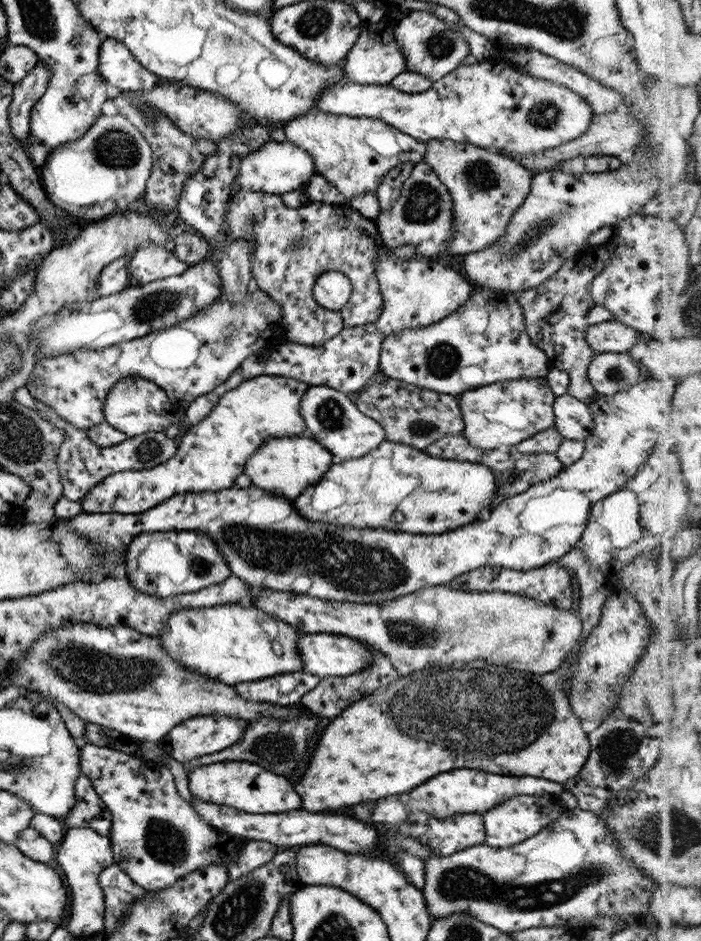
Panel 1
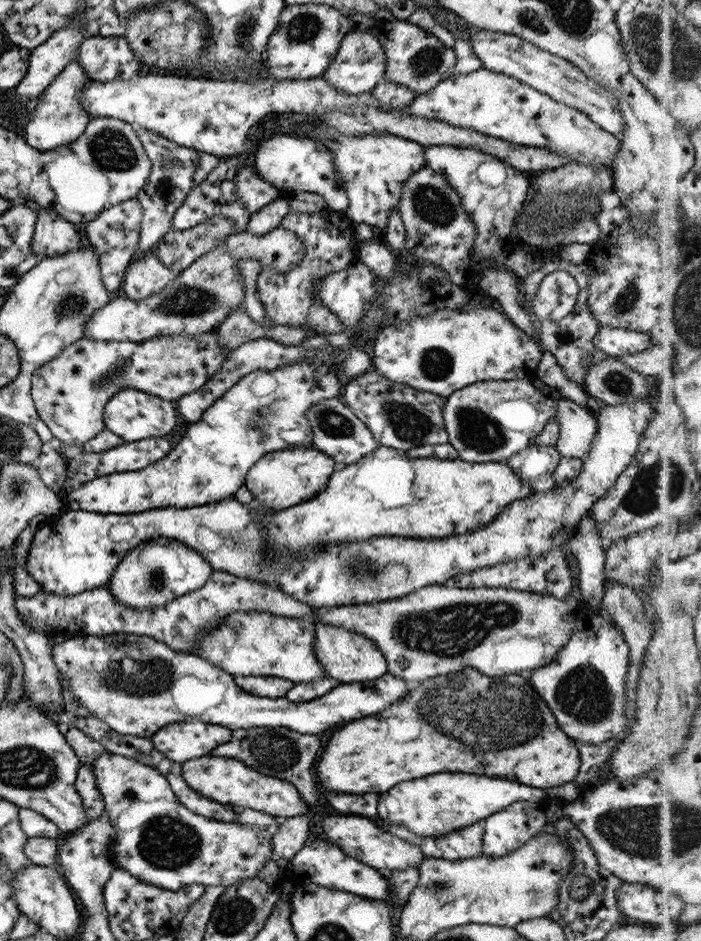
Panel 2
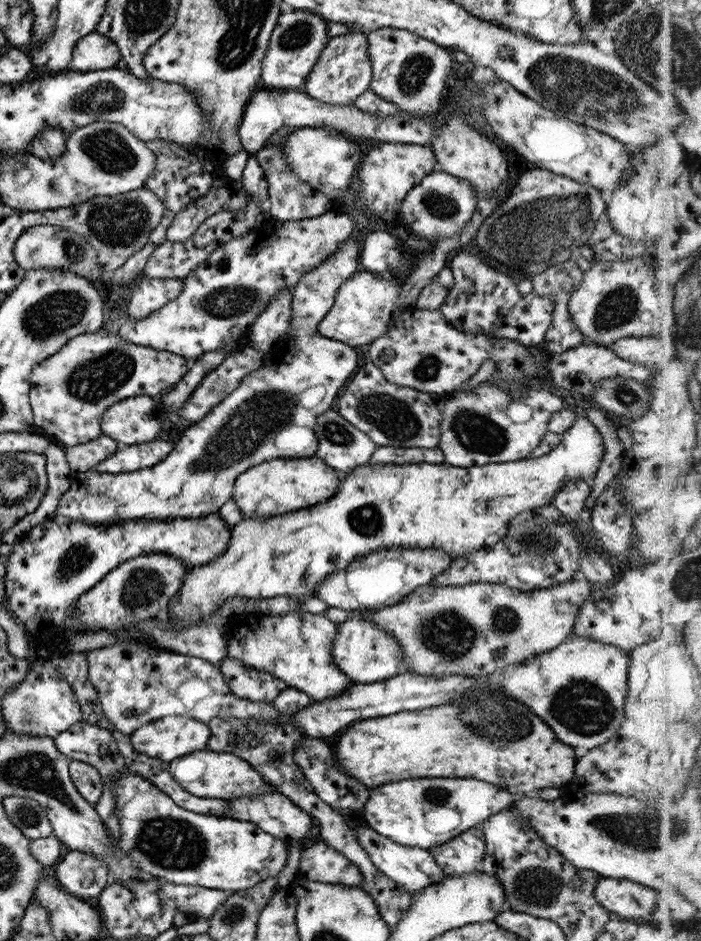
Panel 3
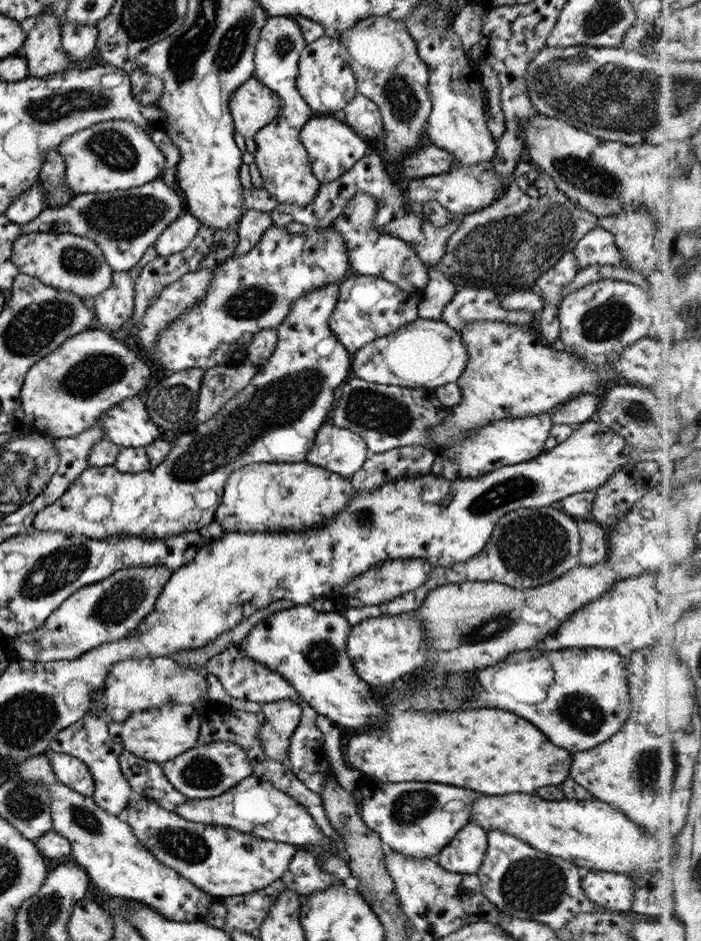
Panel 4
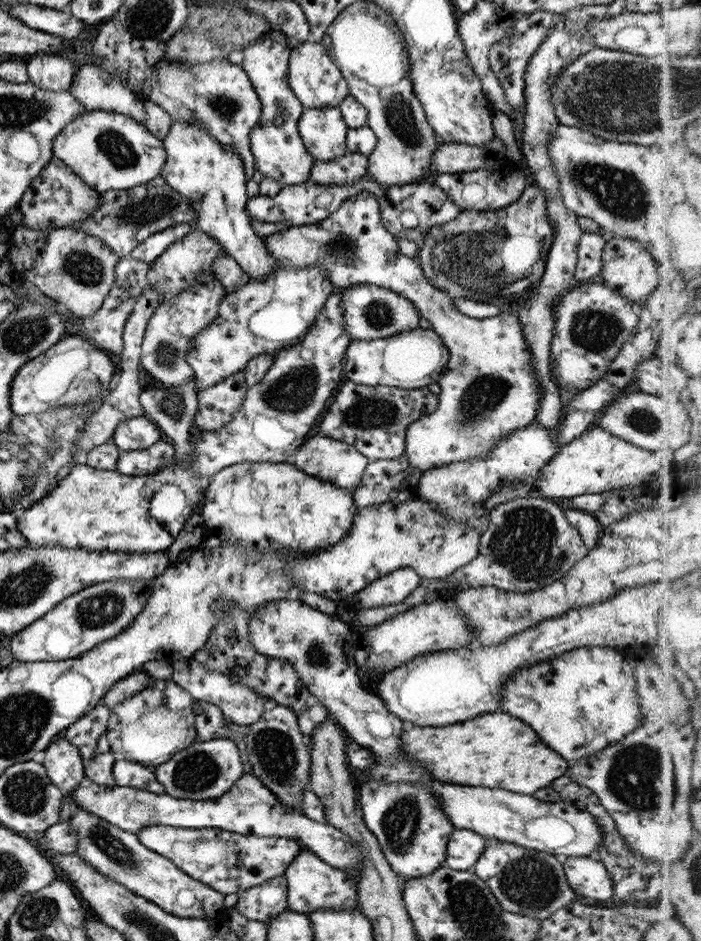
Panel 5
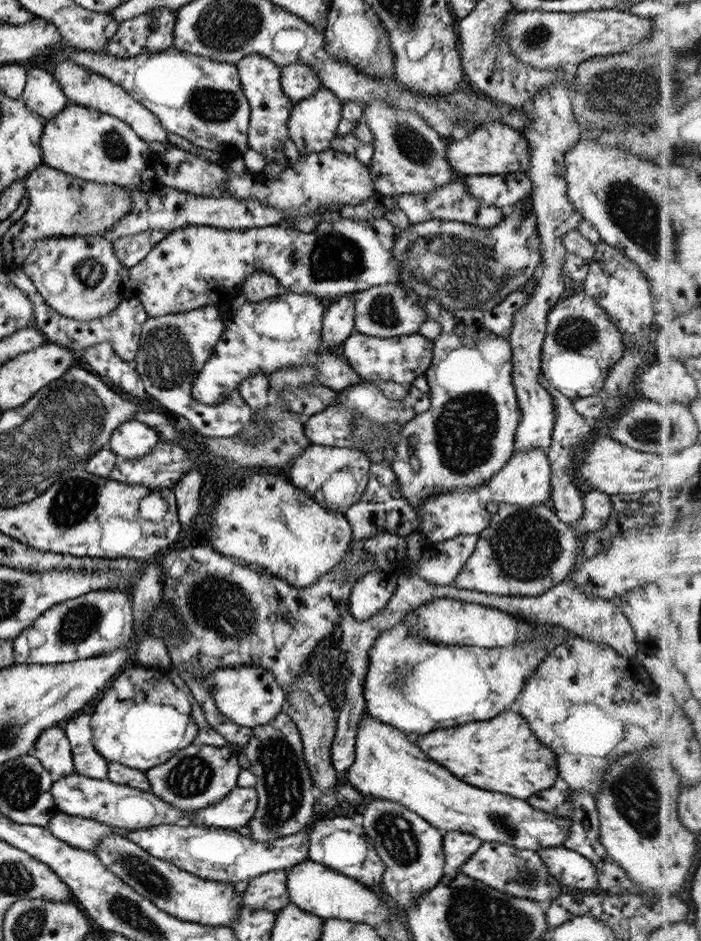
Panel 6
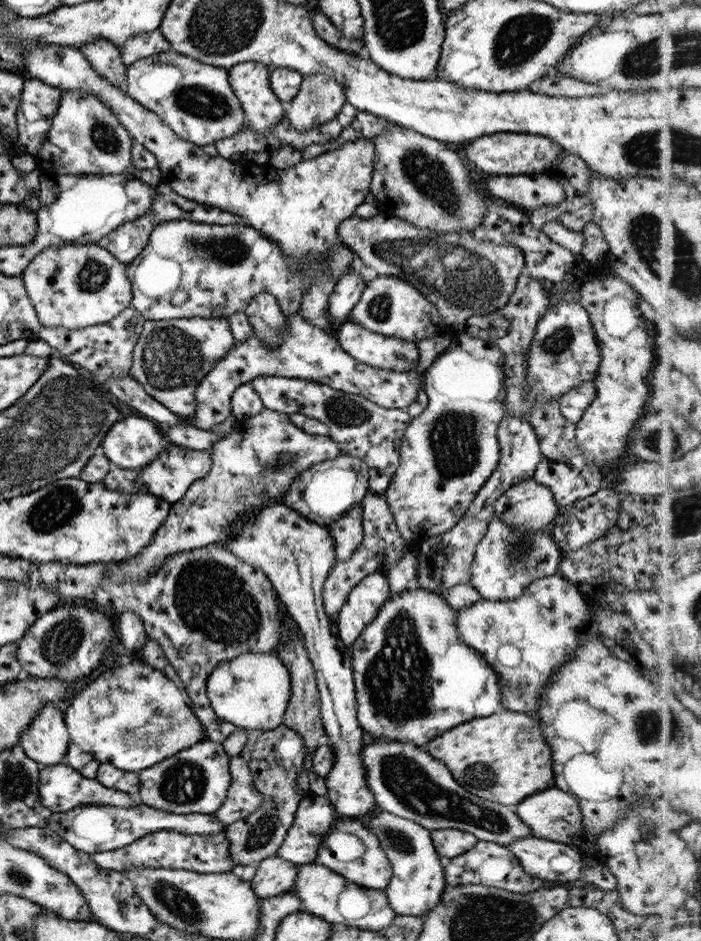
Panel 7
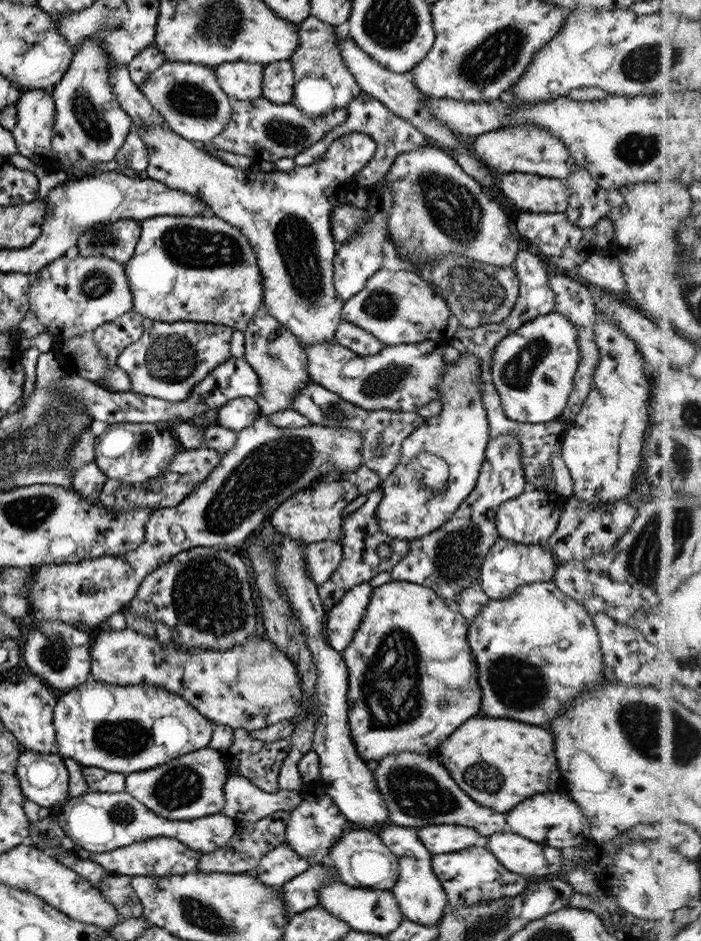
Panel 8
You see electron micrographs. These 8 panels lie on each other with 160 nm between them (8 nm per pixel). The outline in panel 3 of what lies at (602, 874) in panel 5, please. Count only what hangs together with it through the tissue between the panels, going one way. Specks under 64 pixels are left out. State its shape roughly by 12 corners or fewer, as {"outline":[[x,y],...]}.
{"outline":[[601,877],[593,896],[612,917],[649,921],[656,891]]}

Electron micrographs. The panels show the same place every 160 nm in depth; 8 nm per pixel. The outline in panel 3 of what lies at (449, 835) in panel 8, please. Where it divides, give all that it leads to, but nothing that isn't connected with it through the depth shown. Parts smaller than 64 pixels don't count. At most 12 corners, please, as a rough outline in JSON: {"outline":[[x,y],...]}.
{"outline":[[472,827],[429,850],[446,875],[479,868],[484,837]]}

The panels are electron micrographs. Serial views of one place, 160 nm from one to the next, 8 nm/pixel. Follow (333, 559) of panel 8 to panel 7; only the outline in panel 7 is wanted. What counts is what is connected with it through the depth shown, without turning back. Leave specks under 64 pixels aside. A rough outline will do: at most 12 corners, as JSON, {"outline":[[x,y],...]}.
{"outline":[[360,505],[329,525],[336,563],[361,540]]}

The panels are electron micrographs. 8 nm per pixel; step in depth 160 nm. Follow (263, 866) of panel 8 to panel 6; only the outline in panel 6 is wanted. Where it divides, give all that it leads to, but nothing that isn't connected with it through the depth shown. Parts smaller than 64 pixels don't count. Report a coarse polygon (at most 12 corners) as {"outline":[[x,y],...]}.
{"outline":[[286,869],[248,880],[242,904],[277,912],[287,906]]}

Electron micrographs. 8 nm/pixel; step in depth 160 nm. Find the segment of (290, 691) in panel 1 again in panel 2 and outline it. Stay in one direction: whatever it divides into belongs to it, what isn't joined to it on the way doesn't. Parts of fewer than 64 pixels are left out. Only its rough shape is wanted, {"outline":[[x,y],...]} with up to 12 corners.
{"outline":[[232,675],[242,691],[283,698],[295,685],[270,676]]}

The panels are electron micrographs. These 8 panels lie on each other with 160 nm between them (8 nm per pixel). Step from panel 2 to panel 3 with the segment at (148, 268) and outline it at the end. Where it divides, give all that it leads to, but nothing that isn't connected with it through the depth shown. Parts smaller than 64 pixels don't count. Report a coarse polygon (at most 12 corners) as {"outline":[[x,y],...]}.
{"outline":[[135,279],[127,314],[141,320],[176,298],[182,279]]}

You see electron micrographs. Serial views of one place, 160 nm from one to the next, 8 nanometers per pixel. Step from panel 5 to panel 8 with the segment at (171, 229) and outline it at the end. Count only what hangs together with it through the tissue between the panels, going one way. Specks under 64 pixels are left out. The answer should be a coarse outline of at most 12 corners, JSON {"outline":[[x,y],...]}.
{"outline":[[119,219],[77,237],[77,256],[125,264],[140,233]]}

